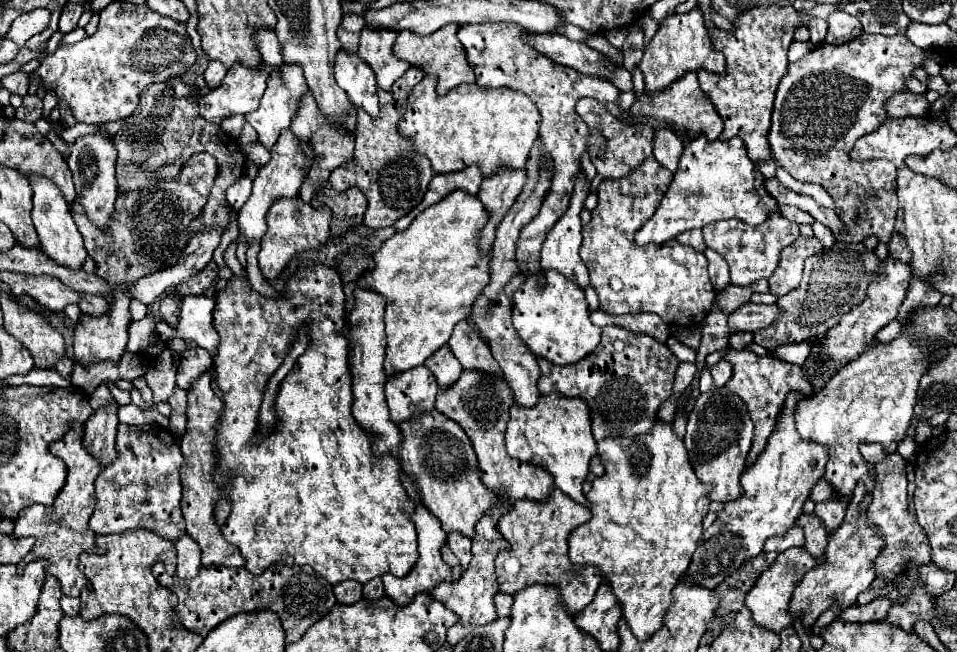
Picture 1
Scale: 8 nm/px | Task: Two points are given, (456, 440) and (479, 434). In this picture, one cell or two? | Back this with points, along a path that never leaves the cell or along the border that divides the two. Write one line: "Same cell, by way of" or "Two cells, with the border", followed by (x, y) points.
Two cells, with the border (435, 409), (445, 414), (450, 420), (460, 424), (462, 430), (466, 432), (480, 467), (481, 481), (484, 483), (484, 486), (489, 488)

